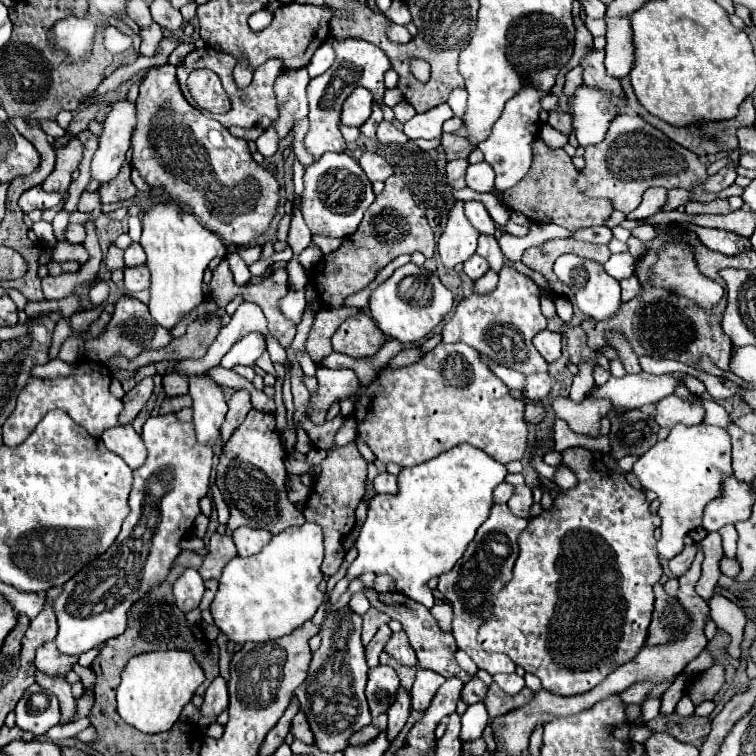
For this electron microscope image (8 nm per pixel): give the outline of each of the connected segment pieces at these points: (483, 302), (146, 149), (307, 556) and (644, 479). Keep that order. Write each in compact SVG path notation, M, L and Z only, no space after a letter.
M504 266L500 270L500 282L492 292L470 294L460 300L454 316L444 324L442 340L464 342L482 356L530 376L548 370L548 362L532 344L532 338L542 330L546 330L546 318L540 312L538 286L512 266Z
M164 64L152 68L140 84L140 96L136 100L136 130L132 136L132 166L140 172L150 188L162 188L172 202L190 210L204 228L218 234L226 244L246 246L260 238L268 228L280 206L278 180L254 162L248 142L236 138L218 120L206 118L200 110L190 106L178 86L176 68Z
M312 522L286 528L258 554L232 558L222 570L218 592L210 604L214 624L236 644L266 642L294 632L308 622L324 602L324 594L318 588L324 580L320 570L322 558L322 528Z
M700 424L700 426L676 426L670 430L668 438L664 442L654 444L646 454L642 454L638 458L638 462L634 464L634 474L638 476L642 490L644 492L656 492L656 500L660 502L658 506L658 516L662 518L662 534L660 540L656 544L660 558L672 560L674 556L678 556L684 550L684 538L688 534L688 530L698 528L702 524L702 510L704 506L714 500L716 496L720 496L720 480L724 472L732 472L730 466L730 440L728 434L724 432L724 428L718 426L710 426L710 424Z

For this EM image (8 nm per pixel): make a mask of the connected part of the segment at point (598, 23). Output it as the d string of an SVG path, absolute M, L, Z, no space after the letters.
M586 18L585 25L588 30L591 32L593 37L605 36L606 34L606 23L604 19L591 19Z

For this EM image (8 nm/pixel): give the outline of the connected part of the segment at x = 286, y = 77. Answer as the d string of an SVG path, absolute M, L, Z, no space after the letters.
M300 68L300 72L280 72L276 80L276 98L280 104L276 130L280 138L284 138L290 132L294 120L308 116L308 98L306 98L308 82L310 76L306 68Z

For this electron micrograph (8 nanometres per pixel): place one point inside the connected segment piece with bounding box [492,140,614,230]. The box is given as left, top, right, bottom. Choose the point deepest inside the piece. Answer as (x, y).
(548, 193)

